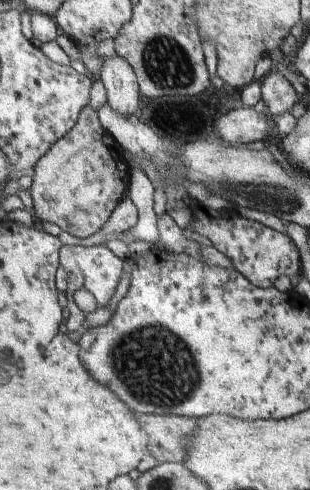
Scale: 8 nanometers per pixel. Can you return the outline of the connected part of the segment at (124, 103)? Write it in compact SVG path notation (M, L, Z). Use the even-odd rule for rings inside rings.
M116 54L113 58L106 58L103 71L100 79L106 85L108 91L108 106L120 116L131 117L135 112L141 108L142 93L140 92L140 85L137 74L129 65L129 62Z

